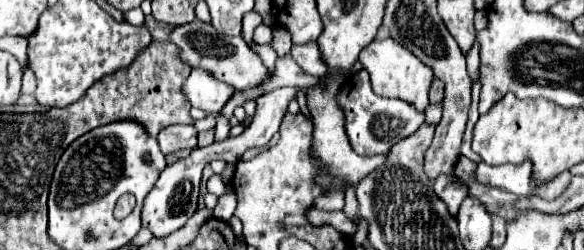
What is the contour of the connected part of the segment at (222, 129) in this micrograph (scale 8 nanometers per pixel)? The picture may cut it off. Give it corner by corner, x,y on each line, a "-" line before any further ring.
217,114
217,126
215,126
215,142
221,142
221,140
227,140
229,138
229,120
227,118
221,118

